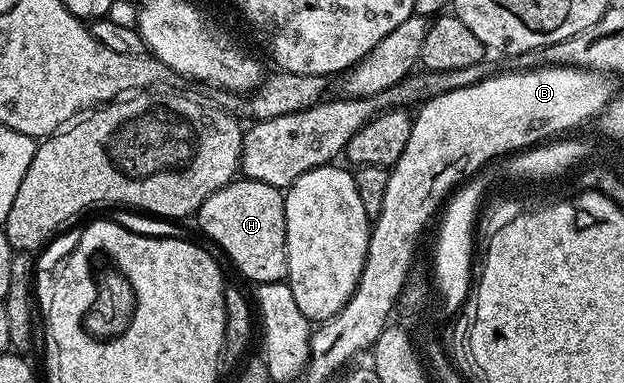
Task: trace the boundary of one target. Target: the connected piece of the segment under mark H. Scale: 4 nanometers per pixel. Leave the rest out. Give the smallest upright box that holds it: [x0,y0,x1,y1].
[198,179,286,285]

